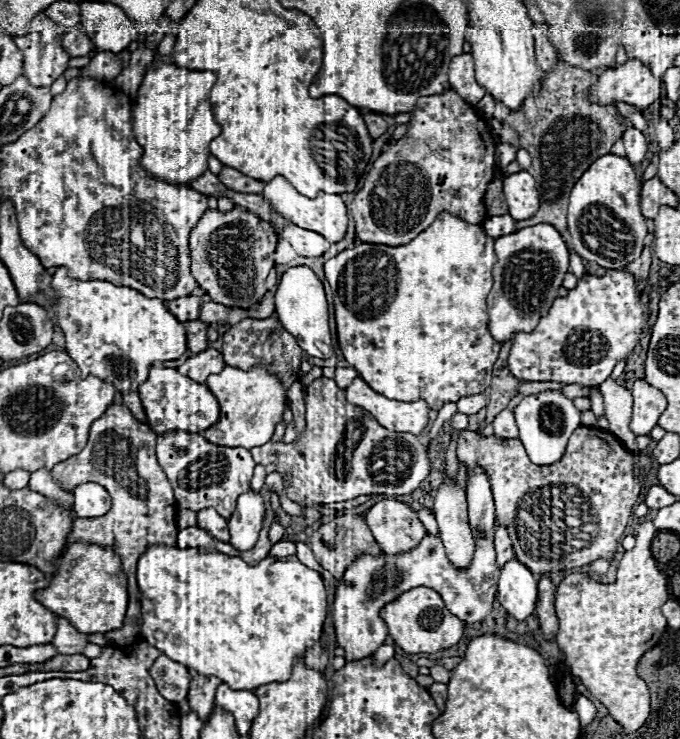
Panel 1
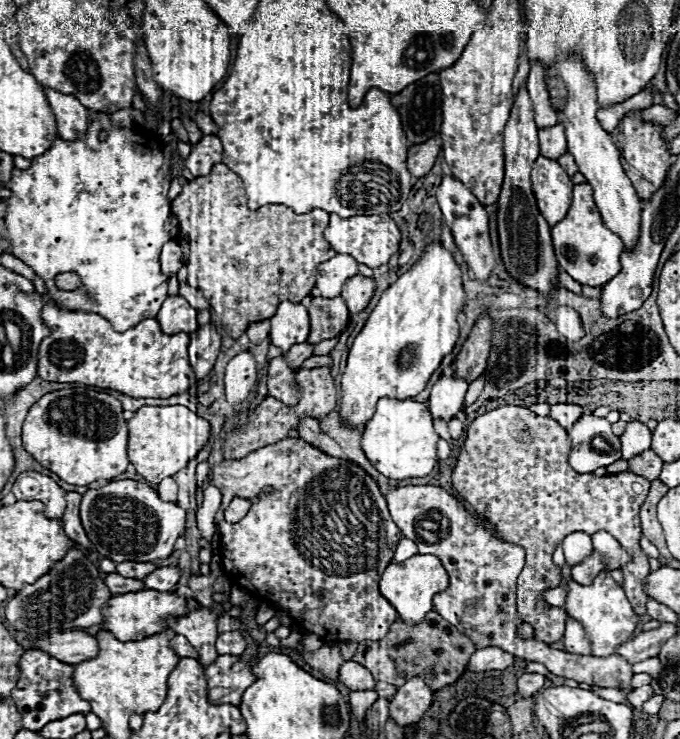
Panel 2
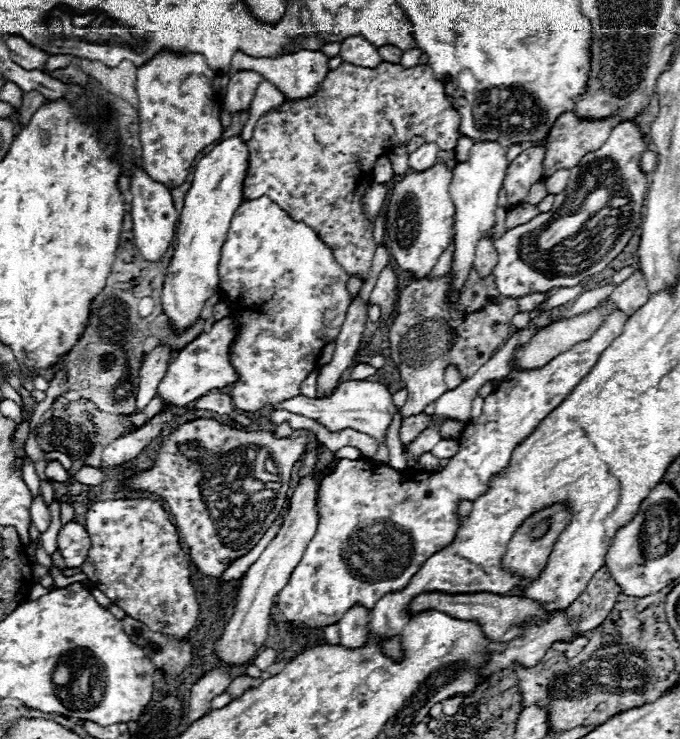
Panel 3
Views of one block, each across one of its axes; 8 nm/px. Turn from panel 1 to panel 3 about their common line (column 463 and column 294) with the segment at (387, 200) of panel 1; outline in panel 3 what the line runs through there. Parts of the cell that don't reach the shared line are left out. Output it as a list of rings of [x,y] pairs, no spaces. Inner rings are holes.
[[[342,62],[338,68],[328,72],[328,78],[320,84],[320,90],[316,90],[316,94],[312,94],[312,98],[300,98],[296,102],[284,102],[278,110],[270,110],[266,112],[254,128],[254,138],[248,142],[248,152],[250,152],[250,160],[248,160],[248,174],[244,178],[244,200],[252,200],[252,198],[260,198],[260,196],[268,196],[272,198],[282,210],[286,210],[294,220],[298,222],[306,222],[308,226],[312,226],[320,238],[330,246],[334,258],[338,260],[338,264],[350,274],[350,276],[360,276],[362,280],[366,280],[370,276],[370,268],[372,268],[372,258],[374,258],[374,250],[376,250],[376,242],[372,238],[372,226],[366,220],[366,214],[362,212],[362,196],[366,194],[368,186],[372,184],[372,170],[374,164],[380,156],[386,156],[388,152],[392,152],[394,146],[400,144],[408,144],[412,136],[422,136],[426,140],[426,144],[436,144],[440,150],[452,150],[456,148],[456,142],[460,138],[460,112],[450,104],[450,100],[446,98],[444,86],[442,82],[438,82],[432,76],[432,70],[428,64],[418,64],[414,68],[404,68],[400,64],[388,64],[382,62],[380,66],[376,66],[374,70],[370,68],[362,68],[362,66],[354,66],[348,62]]]

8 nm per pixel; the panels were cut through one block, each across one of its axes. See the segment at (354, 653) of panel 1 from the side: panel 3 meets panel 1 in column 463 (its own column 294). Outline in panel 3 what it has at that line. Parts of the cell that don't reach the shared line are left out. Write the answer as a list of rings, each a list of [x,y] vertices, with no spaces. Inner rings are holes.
[[[616,310],[606,318],[606,322],[594,332],[590,340],[584,340],[574,348],[558,354],[538,370],[512,372],[508,378],[504,378],[500,386],[488,398],[484,398],[484,410],[480,414],[478,426],[464,428],[458,454],[448,458],[448,464],[438,474],[418,472],[414,468],[398,472],[372,458],[342,460],[334,474],[330,474],[320,488],[318,530],[296,570],[292,572],[288,584],[278,594],[280,612],[290,622],[302,622],[310,628],[324,628],[328,624],[336,624],[356,604],[372,610],[372,606],[384,594],[404,590],[410,578],[432,554],[454,542],[456,532],[462,524],[458,520],[458,504],[462,500],[474,502],[480,494],[488,492],[490,478],[504,472],[514,448],[520,446],[520,442],[524,442],[528,434],[532,434],[532,430],[536,430],[536,426],[540,426],[540,422],[552,410],[556,410],[556,406],[560,406],[564,398],[568,398],[568,394],[572,394],[578,382],[594,368],[600,354],[612,344],[614,338],[622,334],[626,320],[628,316]]]

